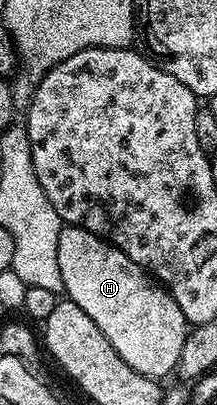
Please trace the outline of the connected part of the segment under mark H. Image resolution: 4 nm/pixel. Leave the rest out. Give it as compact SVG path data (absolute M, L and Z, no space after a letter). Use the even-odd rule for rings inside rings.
M63 228L60 243L58 244L58 258L60 259L60 275L64 279L65 296L74 301L76 307L80 307L80 311L84 311L84 315L88 315L88 319L92 319L92 323L96 323L96 327L100 327L100 331L104 331L104 339L108 339L108 343L112 343L112 347L116 347L116 355L120 355L120 359L124 359L124 363L128 363L128 367L132 367L132 371L136 371L144 377L163 379L162 377L168 376L169 373L173 374L177 370L180 351L184 351L184 339L188 332L188 322L184 311L180 311L180 307L172 299L172 295L166 292L161 284L155 283L145 269L141 269L139 265L132 263L132 259L128 259L128 255L124 255L124 251L120 251L115 245L110 244L109 240L97 237L87 229Z

